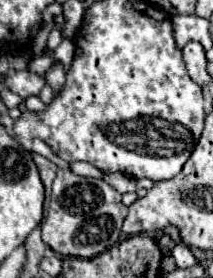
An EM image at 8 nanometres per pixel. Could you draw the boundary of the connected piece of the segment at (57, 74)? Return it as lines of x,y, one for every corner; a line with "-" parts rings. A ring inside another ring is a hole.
54,62
50,66
50,70
44,74
44,80
50,84
50,88
54,92
58,92
64,86
64,66
62,66
62,62

